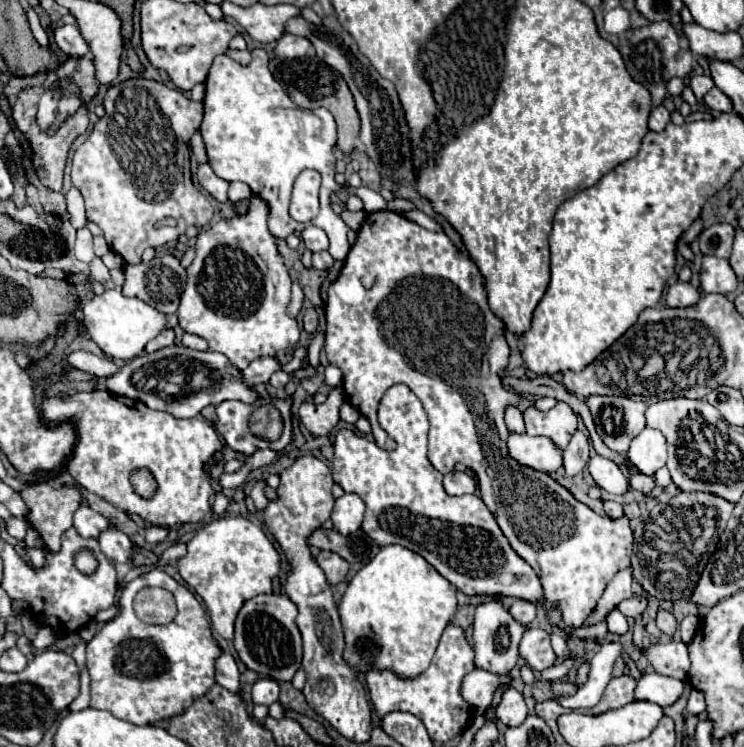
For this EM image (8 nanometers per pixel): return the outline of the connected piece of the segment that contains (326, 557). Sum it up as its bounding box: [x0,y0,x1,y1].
[315,551,349,585]

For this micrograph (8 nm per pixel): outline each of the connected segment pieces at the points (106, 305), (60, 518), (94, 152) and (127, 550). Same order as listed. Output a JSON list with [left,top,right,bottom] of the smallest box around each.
[[83,289,167,361],[19,481,83,553],[71,77,213,265],[97,529,133,563]]

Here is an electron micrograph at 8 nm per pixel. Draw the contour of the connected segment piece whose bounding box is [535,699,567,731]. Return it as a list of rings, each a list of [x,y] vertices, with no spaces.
[[[555,699],[543,701],[543,703],[537,703],[537,705],[535,705],[535,713],[541,715],[541,717],[547,721],[547,725],[551,727],[551,731],[557,731],[557,717],[559,717],[561,713],[565,713],[565,711],[567,711],[567,709],[565,709],[565,707],[559,707],[559,703],[557,703]]]

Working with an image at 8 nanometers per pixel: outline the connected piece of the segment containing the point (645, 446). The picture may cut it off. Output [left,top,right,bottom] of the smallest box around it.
[627,427,667,475]

